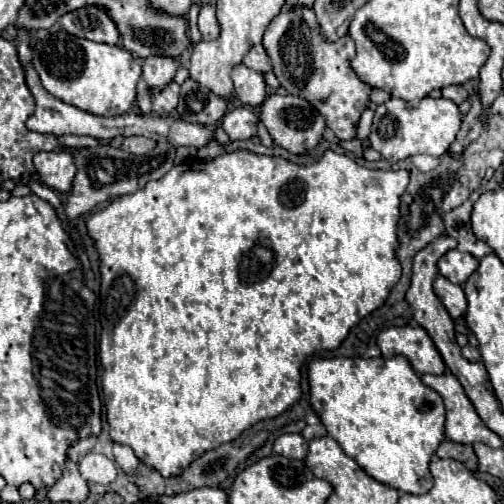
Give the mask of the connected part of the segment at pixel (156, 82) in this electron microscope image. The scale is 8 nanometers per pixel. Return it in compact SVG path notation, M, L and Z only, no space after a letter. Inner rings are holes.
M149 57L143 61L143 81L151 93L163 91L175 77L179 63L171 61L171 57Z

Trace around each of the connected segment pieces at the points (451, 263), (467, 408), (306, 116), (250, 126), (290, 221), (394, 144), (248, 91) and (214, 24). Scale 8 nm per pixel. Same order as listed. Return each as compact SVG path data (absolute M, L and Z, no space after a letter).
M451 249L439 259L437 265L439 265L439 273L443 277L447 277L451 283L463 285L471 277L471 273L477 269L479 261L469 253L461 253L457 249Z
M445 371L443 375L423 375L421 381L435 389L445 403L447 421L445 421L445 435L455 443L485 443L491 449L501 449L503 439L493 433L477 415L473 403L467 399L459 379Z
M269 95L261 107L261 121L267 127L273 141L293 155L311 155L327 129L325 117L307 99L295 95Z
M237 107L223 117L221 127L231 137L231 141L241 141L241 139L245 141L257 135L257 123L259 115L255 115L247 107Z
M237 151L219 155L211 163L197 161L191 165L175 165L159 181L149 181L145 189L117 197L103 211L93 213L85 225L99 253L99 321L103 327L99 359L103 365L103 403L111 439L131 447L143 463L151 465L163 477L177 477L203 453L237 439L259 421L273 419L297 403L301 397L299 383L303 361L319 351L337 349L357 321L383 305L401 277L401 265L395 257L395 237L399 197L407 181L407 171L371 171L357 165L347 155L333 151L325 151L321 161L311 165L293 165L279 157Z
M425 97L419 103L419 107L411 107L403 99L389 99L387 103L375 109L369 133L369 145L375 151L379 151L381 157L385 157L389 163L397 163L419 153L441 157L455 141L459 127L461 127L461 115L453 101L447 101L443 97L441 99Z
M241 63L233 68L231 79L241 103L257 107L265 101L267 85L265 85L265 79L261 73L257 73Z
M203 5L201 7L201 13L199 13L199 31L203 35L203 39L211 41L211 39L217 39L219 33L221 33L221 27L219 27L219 21L217 21L217 11L213 5Z

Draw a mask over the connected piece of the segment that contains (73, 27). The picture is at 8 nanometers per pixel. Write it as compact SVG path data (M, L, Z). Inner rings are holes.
M87 7L75 13L65 13L59 19L59 23L69 35L109 45L119 43L119 33L115 29L115 23L107 17L107 13L103 13L103 9Z

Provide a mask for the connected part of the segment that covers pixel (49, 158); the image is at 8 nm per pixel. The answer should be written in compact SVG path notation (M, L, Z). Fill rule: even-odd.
M69 151L61 153L37 153L33 157L33 163L39 171L41 181L61 193L69 193L73 179L77 175L77 167L73 161L73 155Z

